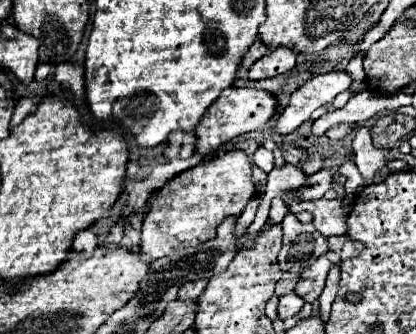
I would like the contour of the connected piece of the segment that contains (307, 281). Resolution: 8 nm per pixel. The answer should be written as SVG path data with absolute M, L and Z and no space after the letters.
M319 256L317 260L313 260L313 264L309 264L309 268L299 272L301 280L295 286L295 292L305 302L315 302L319 298L319 294L323 292L329 268L331 268L331 262L325 256Z

